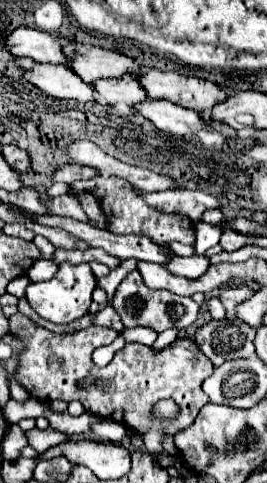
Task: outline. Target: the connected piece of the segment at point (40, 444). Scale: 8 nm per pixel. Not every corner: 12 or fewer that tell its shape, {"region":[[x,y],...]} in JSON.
{"region":[[55,429],[25,433],[37,453],[63,443],[67,435]]}

